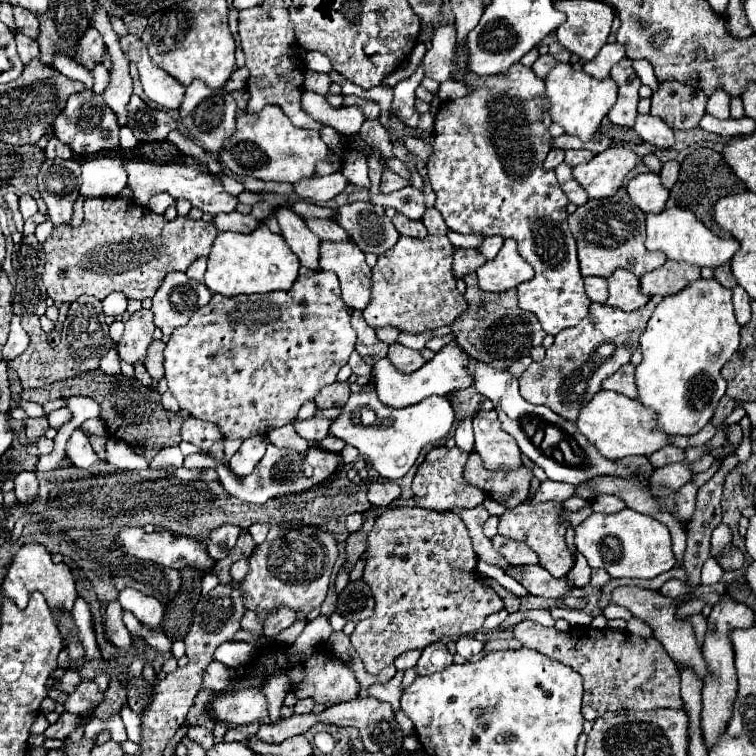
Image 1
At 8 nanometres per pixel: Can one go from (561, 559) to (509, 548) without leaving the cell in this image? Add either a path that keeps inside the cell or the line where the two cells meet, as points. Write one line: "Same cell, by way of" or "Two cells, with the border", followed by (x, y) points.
Two cells, with the border (498, 534), (504, 535), (505, 537), (511, 539), (518, 539), (519, 541), (527, 543), (527, 545), (531, 547), (531, 549), (539, 556), (540, 564)

